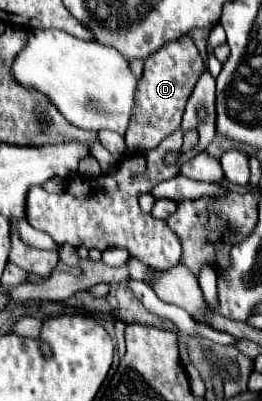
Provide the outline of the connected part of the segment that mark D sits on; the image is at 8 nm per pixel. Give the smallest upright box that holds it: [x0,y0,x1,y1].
[125,37,203,153]

